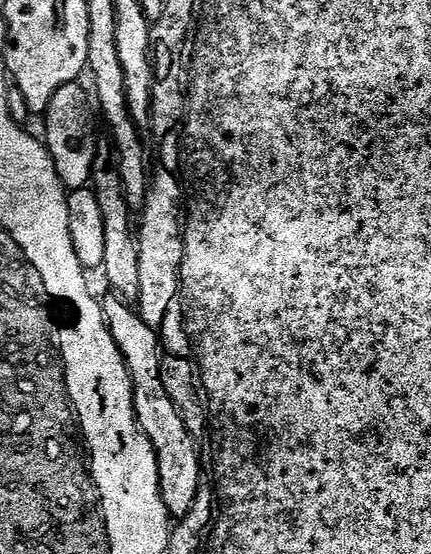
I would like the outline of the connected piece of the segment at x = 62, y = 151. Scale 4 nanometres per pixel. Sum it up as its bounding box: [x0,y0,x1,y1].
[43,81,98,192]

